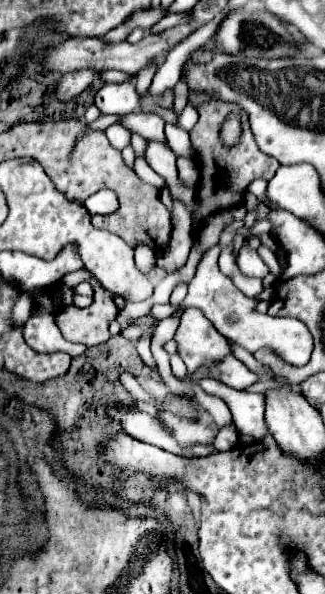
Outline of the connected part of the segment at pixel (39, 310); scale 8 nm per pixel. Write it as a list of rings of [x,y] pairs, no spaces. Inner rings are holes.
[[[60,293],[48,297],[34,297],[36,315],[32,315],[24,325],[24,341],[38,353],[68,353],[70,357],[80,357],[86,353],[86,345],[70,343],[62,337],[56,325],[56,311],[60,311]]]

